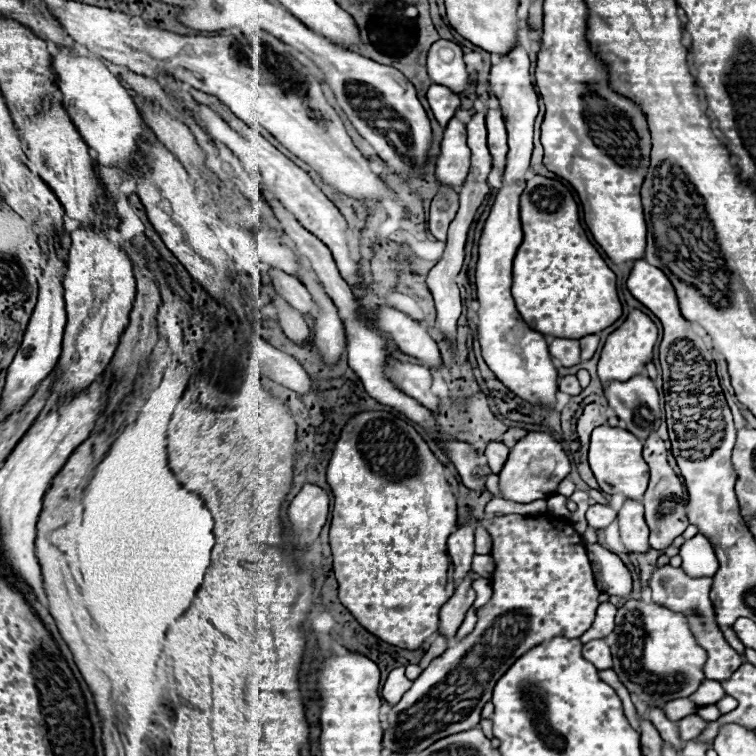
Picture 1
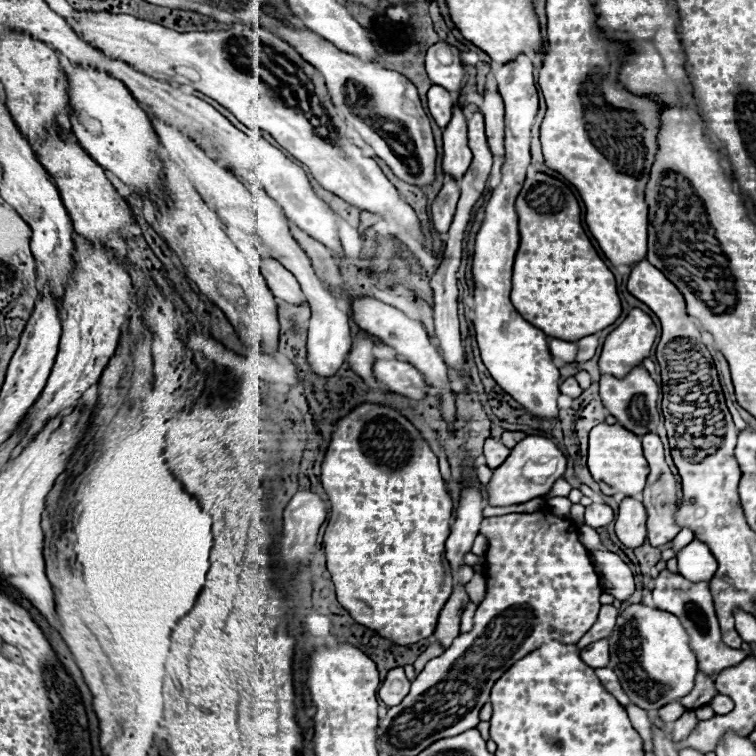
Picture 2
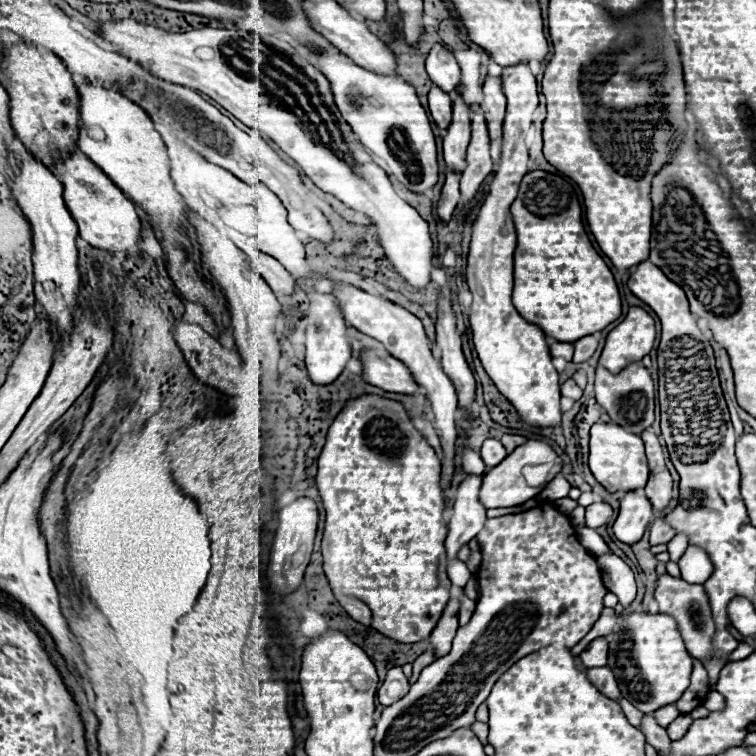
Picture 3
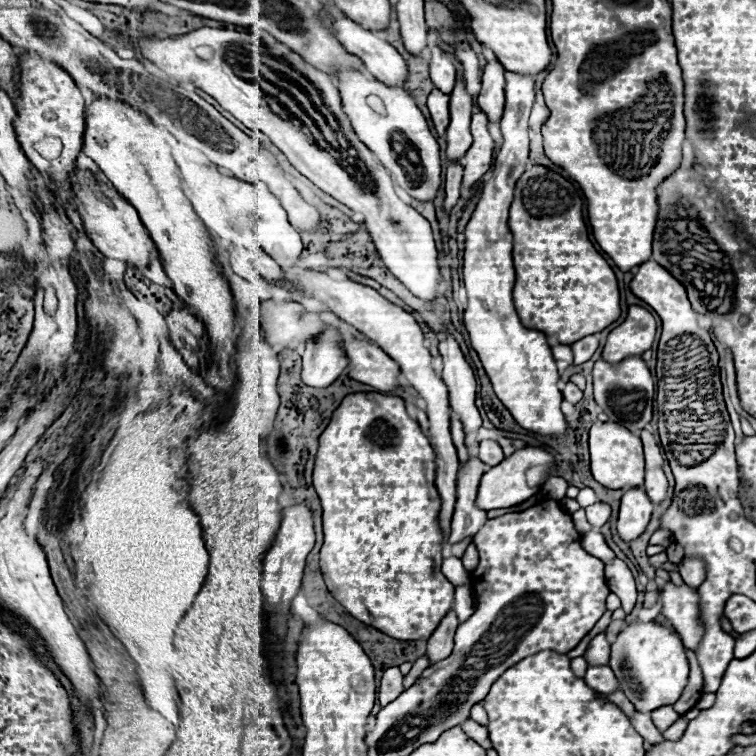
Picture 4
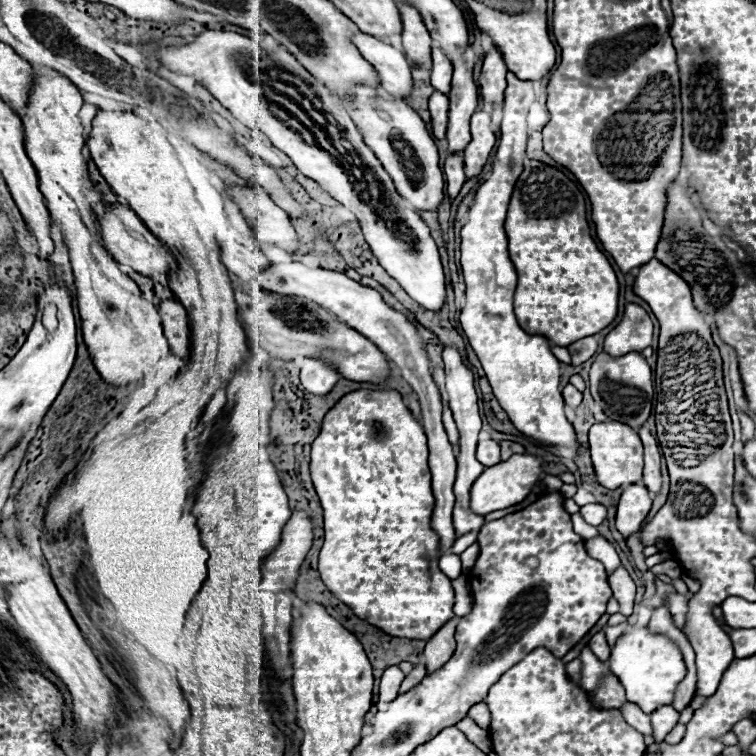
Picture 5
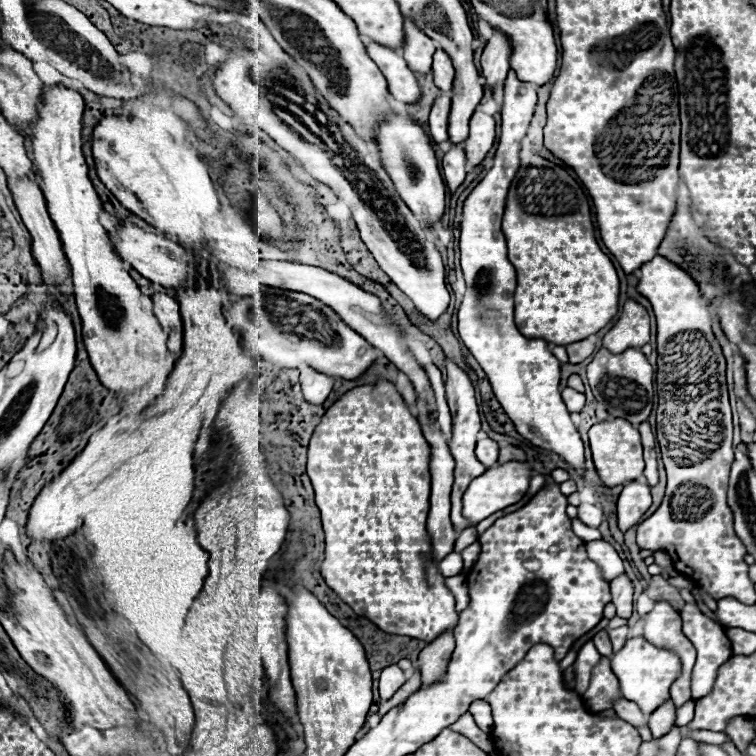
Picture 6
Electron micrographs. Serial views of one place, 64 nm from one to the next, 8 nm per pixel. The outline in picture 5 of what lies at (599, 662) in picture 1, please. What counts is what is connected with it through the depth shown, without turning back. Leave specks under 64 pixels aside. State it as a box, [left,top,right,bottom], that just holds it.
[588,632,610,662]

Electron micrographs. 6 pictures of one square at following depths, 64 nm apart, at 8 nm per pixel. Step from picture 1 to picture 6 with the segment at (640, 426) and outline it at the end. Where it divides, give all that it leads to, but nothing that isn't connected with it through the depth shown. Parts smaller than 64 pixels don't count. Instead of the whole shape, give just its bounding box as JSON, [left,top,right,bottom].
[588,348,654,426]

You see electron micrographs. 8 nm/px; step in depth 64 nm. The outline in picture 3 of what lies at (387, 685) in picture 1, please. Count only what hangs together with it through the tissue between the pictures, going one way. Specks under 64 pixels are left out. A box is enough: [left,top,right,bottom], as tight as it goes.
[378,666,410,706]

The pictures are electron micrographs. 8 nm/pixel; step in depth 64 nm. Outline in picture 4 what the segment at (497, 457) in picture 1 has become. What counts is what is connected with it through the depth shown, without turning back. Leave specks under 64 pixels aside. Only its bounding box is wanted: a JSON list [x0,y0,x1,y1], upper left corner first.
[478,440,504,466]

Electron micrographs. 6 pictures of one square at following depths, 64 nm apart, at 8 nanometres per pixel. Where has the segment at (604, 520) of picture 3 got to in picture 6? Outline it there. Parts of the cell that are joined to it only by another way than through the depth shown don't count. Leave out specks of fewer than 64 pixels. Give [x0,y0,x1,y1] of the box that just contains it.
[578,504,604,528]

